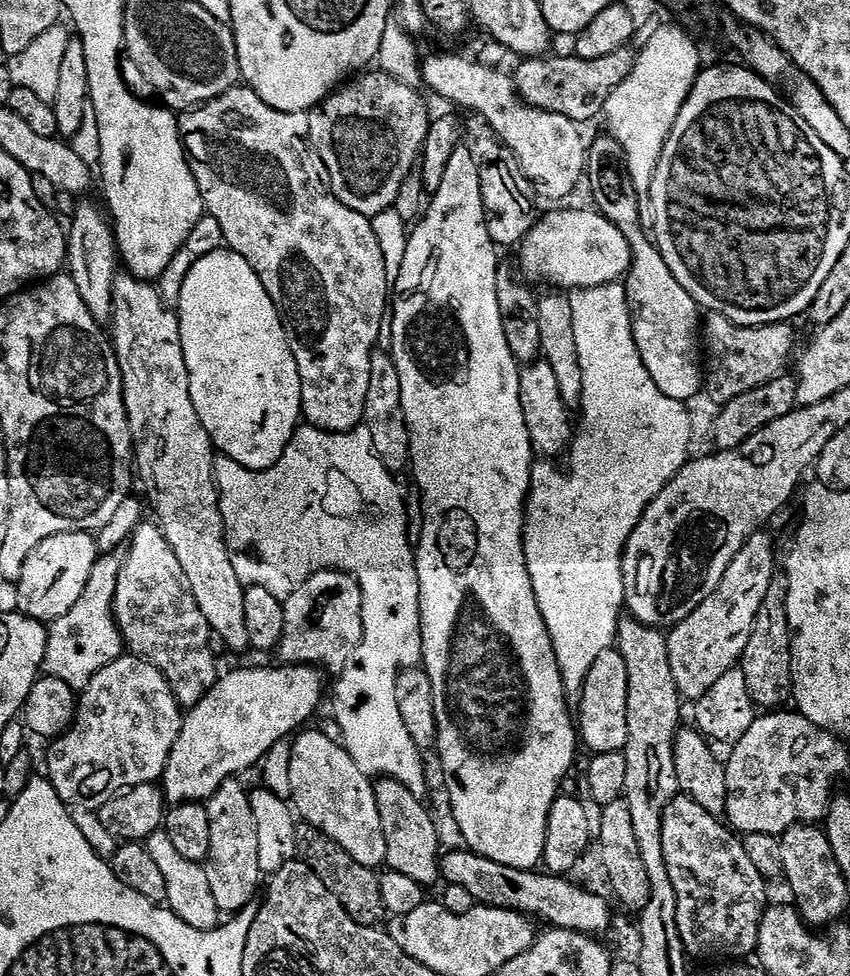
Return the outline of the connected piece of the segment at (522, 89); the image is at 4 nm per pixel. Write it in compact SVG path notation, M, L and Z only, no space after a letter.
M631 47L614 50L606 58L584 60L581 56L560 57L555 54L533 56L519 61L514 71L516 90L523 103L554 114L562 114L571 120L587 122L603 113L606 102L634 70L637 53Z

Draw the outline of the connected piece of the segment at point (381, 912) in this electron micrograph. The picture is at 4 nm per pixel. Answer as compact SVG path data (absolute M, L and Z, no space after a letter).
M297 823L296 832L299 859L310 866L310 870L314 870L318 878L322 878L326 890L330 890L330 894L338 898L346 914L350 914L350 918L354 918L354 922L362 926L380 928L385 923L388 911L386 902L382 902L382 886L377 869L362 866L362 862L354 862L354 858L350 858L350 854L346 854L346 850L342 850L338 842L334 842L312 824Z

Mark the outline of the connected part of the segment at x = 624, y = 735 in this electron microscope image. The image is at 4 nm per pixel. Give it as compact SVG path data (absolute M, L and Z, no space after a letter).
M615 648L606 649L598 654L594 666L590 666L590 674L586 674L584 689L579 694L580 712L578 708L578 734L582 744L592 754L610 754L623 752L630 738L628 725L628 675L626 674L626 658Z

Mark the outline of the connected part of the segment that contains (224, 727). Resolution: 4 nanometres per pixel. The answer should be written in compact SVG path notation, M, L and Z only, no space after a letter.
M310 664L279 667L236 668L225 676L223 673L216 685L208 689L202 702L195 704L185 715L178 742L174 742L174 750L162 777L162 787L169 805L207 802L226 781L239 777L239 772L252 767L255 769L275 744L287 741L293 734L299 733L307 725L304 723L319 710L320 699L324 696L325 673Z

